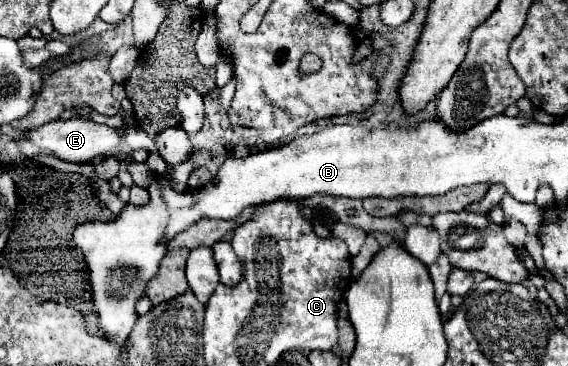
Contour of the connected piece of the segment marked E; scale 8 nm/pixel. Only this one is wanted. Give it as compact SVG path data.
M69 118L69 120L53 120L49 124L43 124L41 128L29 130L27 136L29 136L27 140L19 140L21 152L25 156L51 154L65 162L85 164L85 162L91 162L95 156L113 152L113 148L117 148L125 140L125 128L111 128L111 126L95 124L83 118Z

